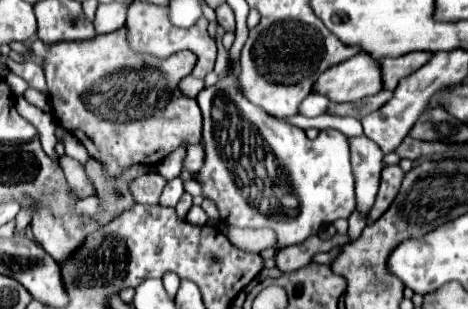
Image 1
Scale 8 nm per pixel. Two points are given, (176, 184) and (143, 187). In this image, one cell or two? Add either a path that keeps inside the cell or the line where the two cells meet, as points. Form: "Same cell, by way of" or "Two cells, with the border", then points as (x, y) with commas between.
Two cells, with the border (157, 205), (160, 196), (162, 195), (163, 189), (166, 187), (166, 184), (169, 181)

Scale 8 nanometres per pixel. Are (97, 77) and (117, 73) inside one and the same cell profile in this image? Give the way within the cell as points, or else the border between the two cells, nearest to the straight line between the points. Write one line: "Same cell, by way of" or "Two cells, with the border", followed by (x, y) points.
Same cell, by way of (108, 81)

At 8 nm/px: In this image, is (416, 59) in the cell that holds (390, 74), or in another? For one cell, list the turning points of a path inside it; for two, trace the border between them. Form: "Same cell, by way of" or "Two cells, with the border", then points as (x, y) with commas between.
Same cell, by way of (403, 66)

